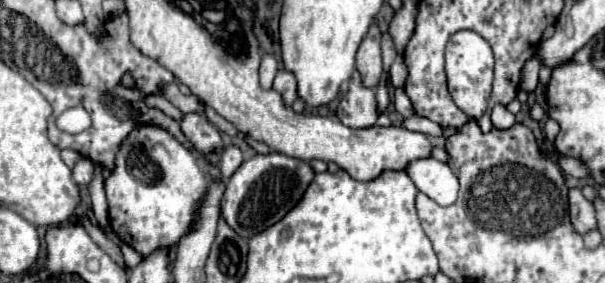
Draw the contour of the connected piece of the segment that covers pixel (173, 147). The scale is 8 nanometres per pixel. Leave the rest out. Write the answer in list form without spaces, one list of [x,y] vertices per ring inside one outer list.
[[[135,125],[115,155],[115,169],[105,179],[105,193],[109,205],[109,225],[123,239],[123,243],[137,249],[143,257],[147,253],[169,245],[177,247],[179,239],[189,231],[189,223],[197,219],[197,205],[209,187],[207,177],[199,169],[199,159],[183,143],[179,143],[167,129],[155,125]]]

